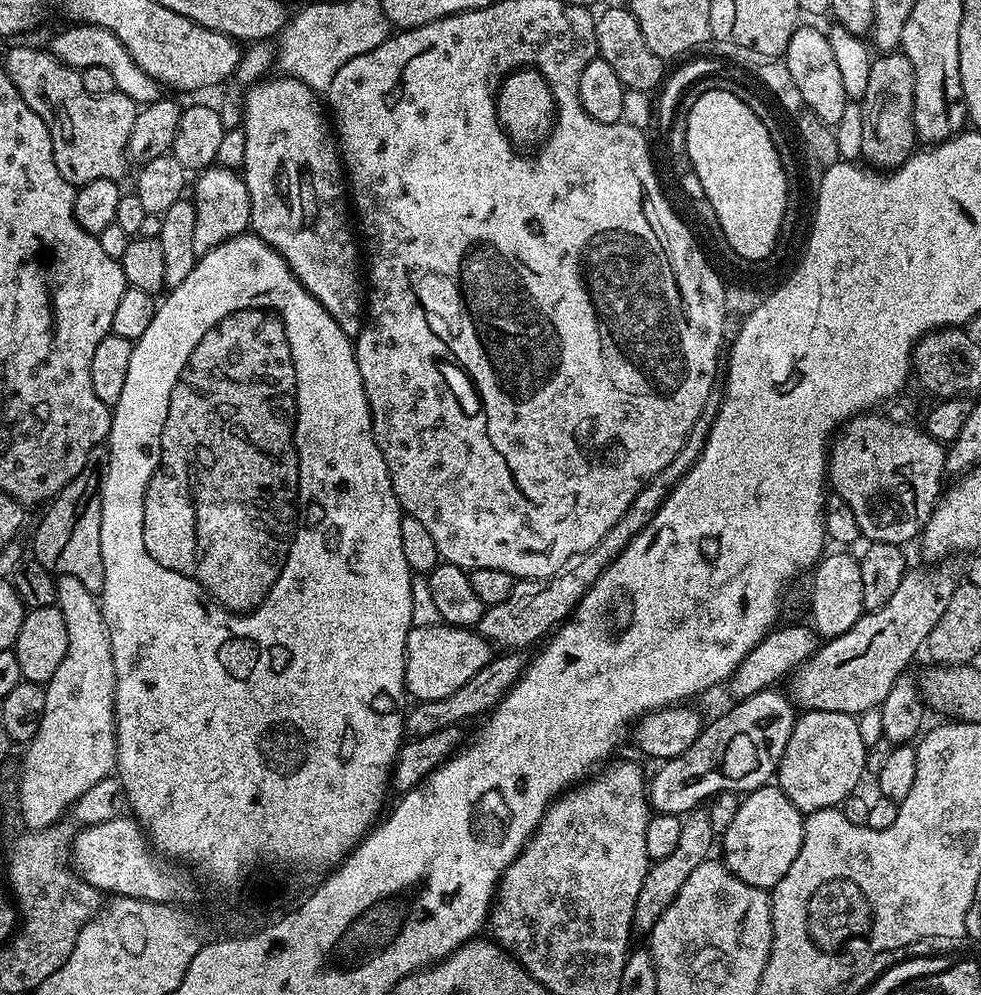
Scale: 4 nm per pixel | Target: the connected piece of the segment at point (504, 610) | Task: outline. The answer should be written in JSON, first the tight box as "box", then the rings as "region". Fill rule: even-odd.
{"box":[478,410,712,650],"region":[[[705,410],[701,413],[698,422],[692,427],[692,433],[688,435],[687,442],[682,446],[682,450],[664,470],[656,475],[652,483],[646,485],[636,495],[634,502],[626,510],[626,514],[622,514],[622,518],[618,518],[618,522],[614,522],[614,526],[606,530],[598,546],[594,546],[583,556],[577,556],[567,567],[546,580],[517,579],[512,585],[512,593],[506,602],[485,607],[478,625],[480,635],[486,637],[489,644],[497,649],[524,650],[527,644],[547,637],[557,625],[569,619],[573,615],[576,603],[584,597],[586,590],[594,586],[594,582],[604,573],[606,566],[613,564],[618,554],[622,554],[622,550],[626,550],[630,541],[648,525],[650,518],[660,509],[660,504],[668,495],[672,485],[679,482],[699,458],[700,451],[704,449],[704,439],[708,436],[712,418],[711,411]]]}

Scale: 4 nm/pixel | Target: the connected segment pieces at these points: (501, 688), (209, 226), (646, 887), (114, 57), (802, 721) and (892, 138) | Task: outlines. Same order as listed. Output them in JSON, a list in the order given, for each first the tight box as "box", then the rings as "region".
[{"box":[405,652,526,738],"region":[[[504,652],[489,662],[474,677],[460,686],[448,698],[419,701],[411,711],[405,713],[405,731],[414,738],[438,733],[443,729],[457,727],[465,719],[483,717],[495,708],[498,701],[516,684],[516,680],[526,667],[525,657],[518,652]]]},{"box":[190,166,252,258],"region":[[[213,166],[203,169],[197,176],[200,177],[196,185],[190,188],[190,199],[194,206],[194,254],[199,258],[222,246],[222,242],[245,235],[249,231],[252,215],[250,190],[246,190],[244,177],[237,169]]]},{"box":[632,806,714,933],"region":[[[701,806],[683,813],[680,821],[682,830],[676,848],[671,854],[666,854],[666,858],[651,861],[646,878],[642,881],[642,891],[638,893],[638,902],[634,902],[634,918],[632,919],[633,929],[637,933],[651,933],[658,918],[662,918],[662,914],[666,914],[666,906],[670,906],[670,902],[674,902],[674,898],[678,898],[678,890],[682,890],[682,886],[686,886],[686,878],[690,878],[690,874],[694,874],[694,870],[706,863],[713,855],[714,833],[710,826],[710,814],[707,807]]]},{"box":[50,22,162,106],"region":[[[79,22],[68,27],[72,28],[58,33],[50,45],[52,55],[63,62],[67,68],[79,70],[90,66],[102,66],[106,70],[110,70],[110,75],[113,76],[116,83],[116,91],[126,94],[137,106],[152,104],[155,100],[161,99],[162,85],[154,78],[150,78],[150,74],[146,74],[146,70],[142,70],[142,66],[138,66],[138,62],[134,62],[130,50],[126,50],[126,46],[122,46],[122,42],[118,42],[118,38],[113,32],[102,26]]]},{"box":[774,712,868,814],"region":[[[837,712],[797,715],[774,780],[782,794],[786,794],[802,814],[843,805],[843,800],[859,786],[864,776],[864,763],[868,760],[860,722],[857,717]]]},{"box":[858,50,918,166],"region":[[[900,50],[877,55],[870,66],[866,94],[858,103],[862,110],[863,159],[872,166],[905,164],[918,148],[914,126],[914,66],[910,66],[910,58]]]}]

